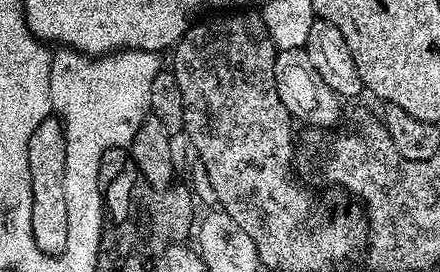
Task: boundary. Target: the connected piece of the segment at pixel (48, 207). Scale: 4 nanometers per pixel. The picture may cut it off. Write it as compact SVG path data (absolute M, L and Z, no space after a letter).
M56 116L40 118L28 141L27 161L31 176L32 236L41 252L54 253L62 249L67 237L67 206L65 205L65 132Z

